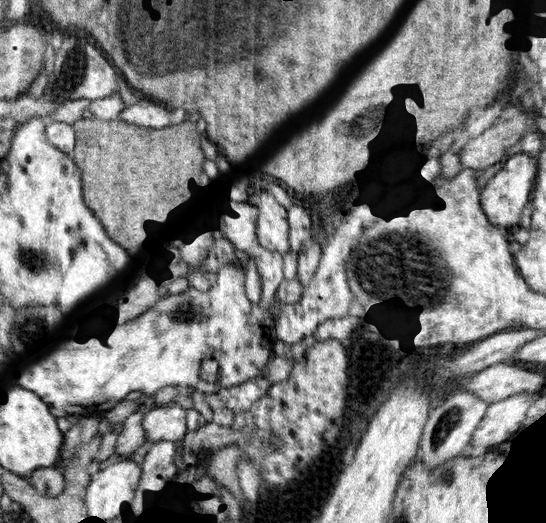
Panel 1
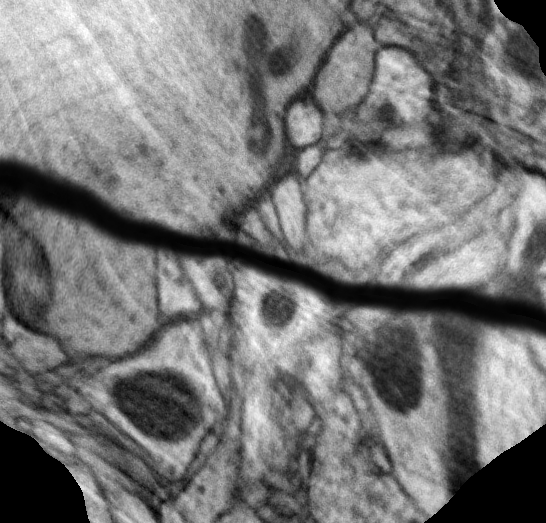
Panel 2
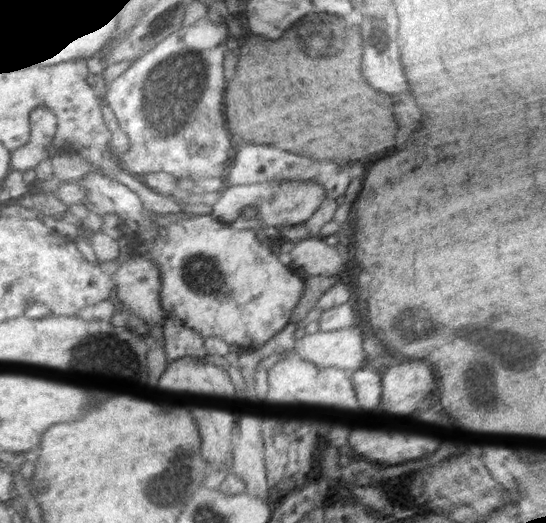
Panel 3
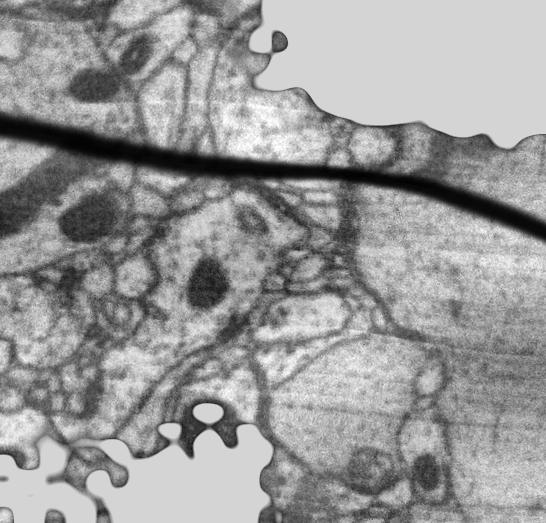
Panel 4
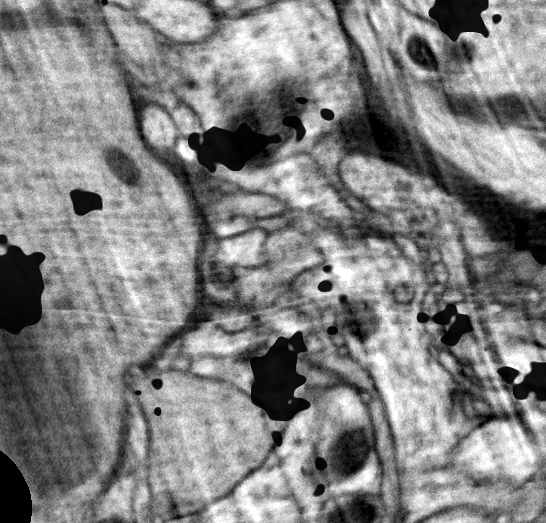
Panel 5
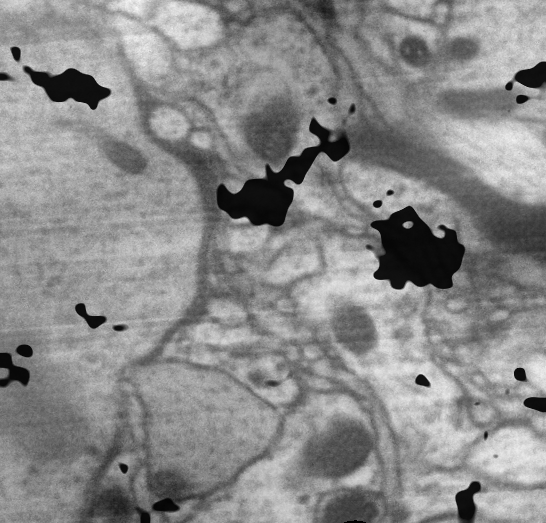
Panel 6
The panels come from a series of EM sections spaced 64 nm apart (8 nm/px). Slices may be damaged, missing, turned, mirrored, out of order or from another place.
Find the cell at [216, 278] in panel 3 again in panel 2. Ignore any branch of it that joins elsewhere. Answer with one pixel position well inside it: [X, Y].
[281, 296]

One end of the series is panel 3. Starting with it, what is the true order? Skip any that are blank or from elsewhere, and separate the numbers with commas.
3, 2, 4, 6, 5, 1

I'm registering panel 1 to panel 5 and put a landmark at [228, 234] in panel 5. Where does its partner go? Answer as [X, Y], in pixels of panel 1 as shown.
[289, 218]

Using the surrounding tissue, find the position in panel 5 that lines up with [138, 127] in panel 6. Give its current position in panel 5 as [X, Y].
[132, 131]

